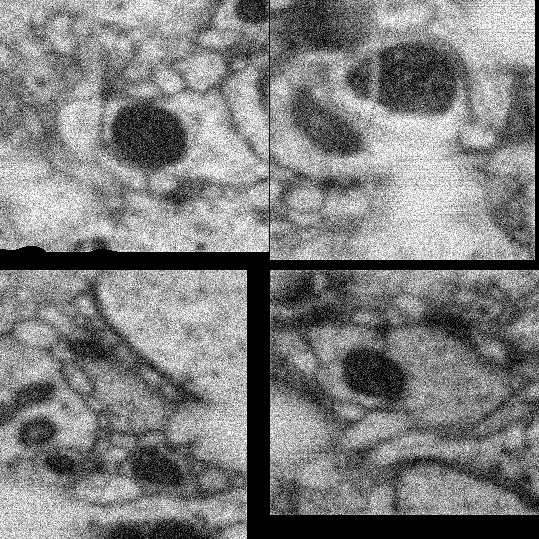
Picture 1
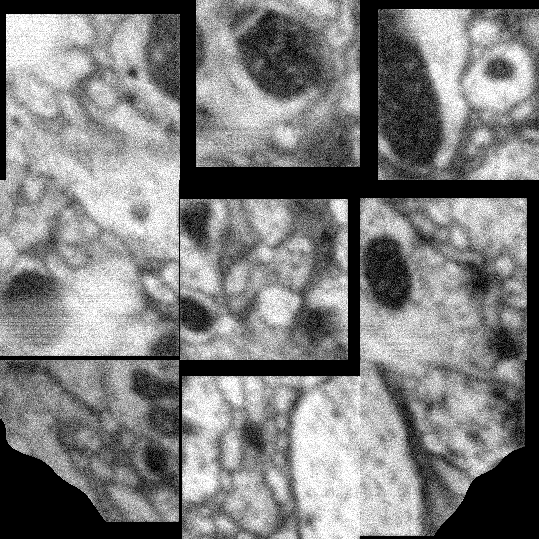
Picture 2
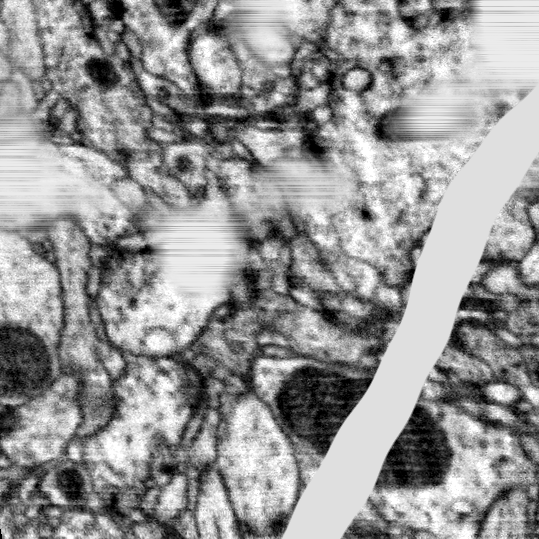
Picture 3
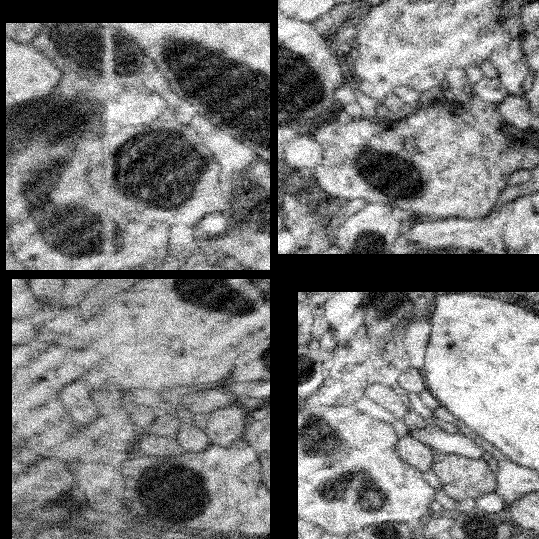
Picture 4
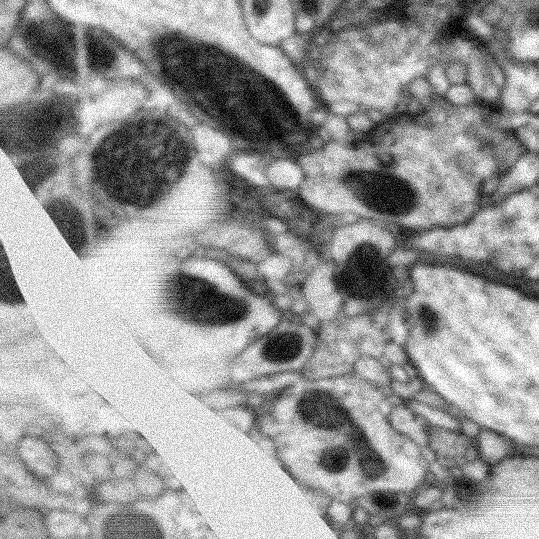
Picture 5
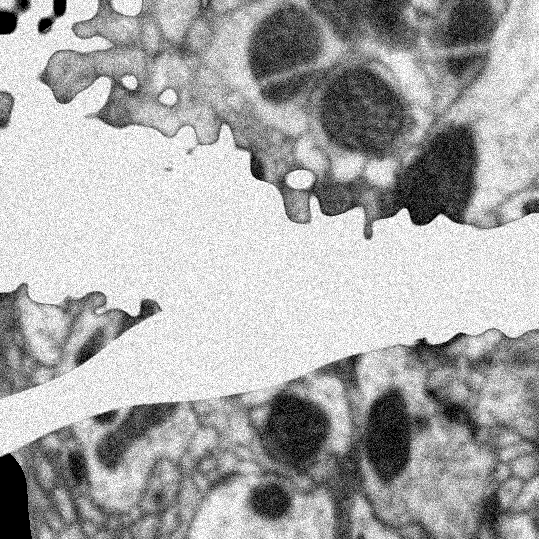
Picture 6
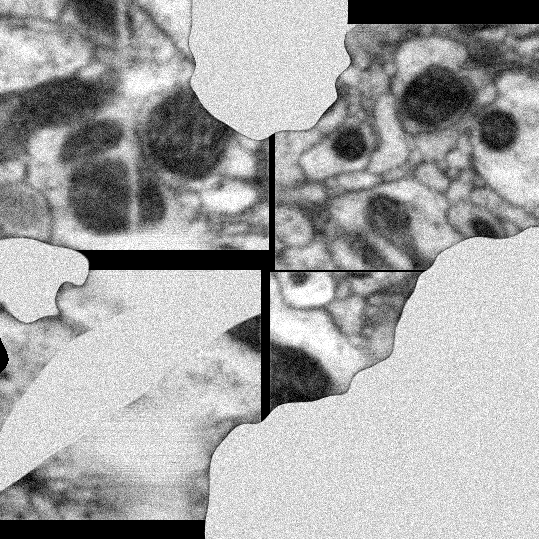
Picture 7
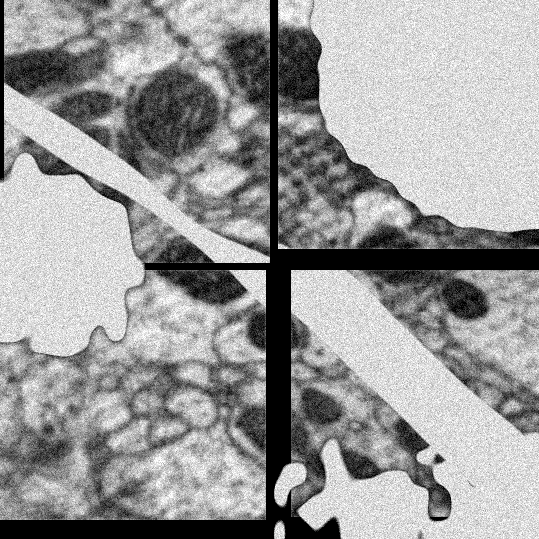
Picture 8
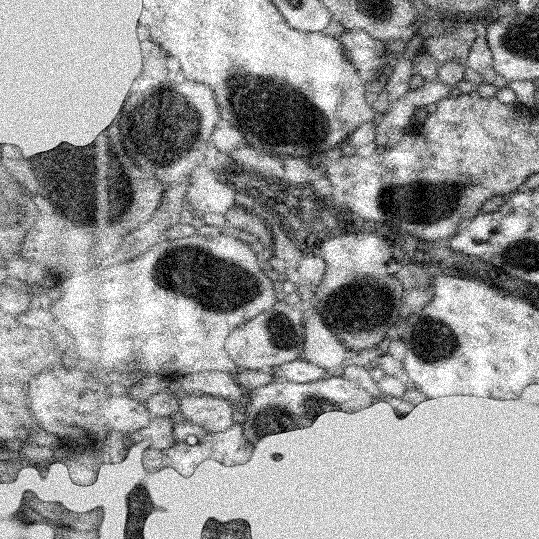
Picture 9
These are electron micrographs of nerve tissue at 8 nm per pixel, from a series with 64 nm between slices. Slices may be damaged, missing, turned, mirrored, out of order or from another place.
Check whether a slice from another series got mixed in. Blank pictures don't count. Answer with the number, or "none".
3

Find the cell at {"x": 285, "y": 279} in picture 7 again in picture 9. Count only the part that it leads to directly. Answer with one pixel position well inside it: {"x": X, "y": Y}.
{"x": 306, "y": 12}

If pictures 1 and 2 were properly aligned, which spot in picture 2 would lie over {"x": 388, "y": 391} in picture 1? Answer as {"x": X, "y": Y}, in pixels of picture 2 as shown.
{"x": 385, "y": 288}

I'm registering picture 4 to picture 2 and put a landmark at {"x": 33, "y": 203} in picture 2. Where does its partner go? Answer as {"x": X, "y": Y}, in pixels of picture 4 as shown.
{"x": 94, "y": 420}

